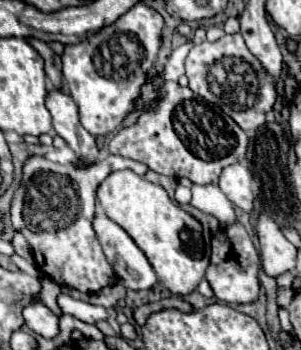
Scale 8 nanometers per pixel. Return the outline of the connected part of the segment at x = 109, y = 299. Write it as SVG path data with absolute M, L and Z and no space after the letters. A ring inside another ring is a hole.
M113 284L113 286L107 286L103 288L101 292L97 294L81 294L79 290L67 290L67 294L71 294L73 298L79 298L79 300L87 300L91 304L101 304L101 306L115 306L117 300L125 298L125 288L121 284Z

